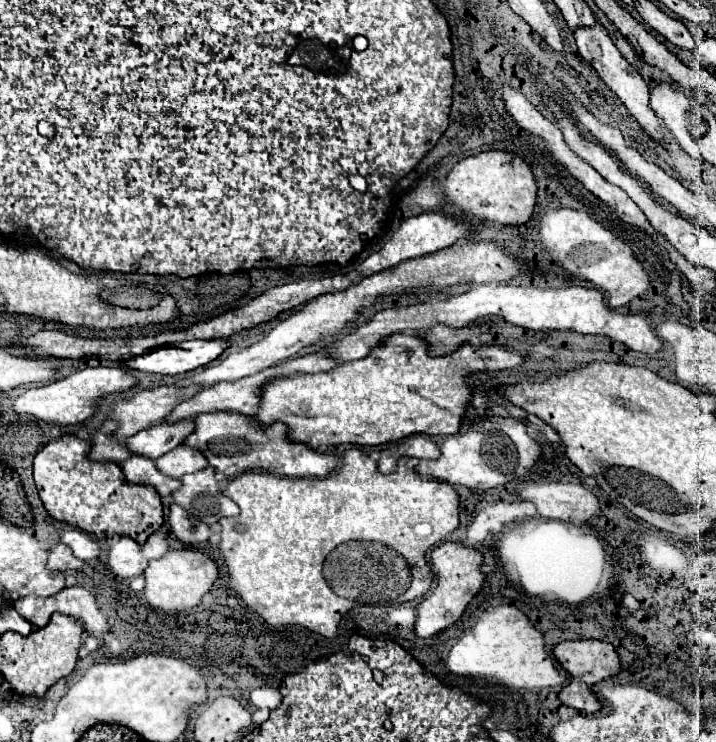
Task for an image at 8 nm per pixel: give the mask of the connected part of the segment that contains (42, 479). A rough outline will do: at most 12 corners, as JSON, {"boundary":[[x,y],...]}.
{"boundary":[[62,436],[34,458],[46,512],[96,538],[144,544],[164,522],[150,486],[90,442]]}

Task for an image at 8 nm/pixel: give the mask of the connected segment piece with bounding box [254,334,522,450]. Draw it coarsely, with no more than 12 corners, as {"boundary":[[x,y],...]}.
{"boundary":[[392,334],[362,360],[274,378],[254,420],[312,450],[456,434],[464,378],[506,348],[430,356]]}

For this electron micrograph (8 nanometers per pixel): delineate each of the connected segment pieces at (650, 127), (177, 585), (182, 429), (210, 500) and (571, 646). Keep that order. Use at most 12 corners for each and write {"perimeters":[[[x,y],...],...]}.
{"perimeters":[[[578,28],[580,56],[622,100],[642,130],[664,146],[650,88],[608,32]],[[194,548],[152,560],[144,600],[154,610],[196,608],[214,586],[214,560]],[[192,420],[154,424],[128,438],[132,454],[156,460],[176,448]],[[214,468],[184,474],[176,504],[206,524],[238,516]],[[562,640],[552,654],[570,684],[558,700],[598,712],[592,684],[620,670],[612,644]]]}

